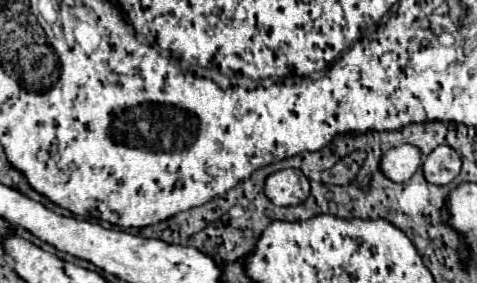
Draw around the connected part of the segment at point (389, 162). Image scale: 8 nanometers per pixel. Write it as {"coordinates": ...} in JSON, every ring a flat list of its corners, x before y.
{"coordinates":[[410,144,396,146,382,156,380,166,386,178,394,182,406,182,420,166,420,150]]}

